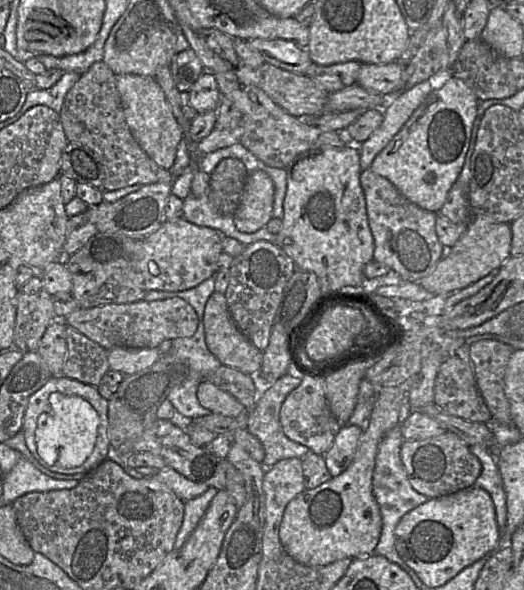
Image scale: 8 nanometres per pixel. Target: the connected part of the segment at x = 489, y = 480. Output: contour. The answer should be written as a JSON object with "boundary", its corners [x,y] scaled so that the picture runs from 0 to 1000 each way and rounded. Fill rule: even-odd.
{"boundary":[[[918,754],[895,756],[897,764],[914,778],[920,788],[916,807],[908,812],[905,825],[927,831],[943,853],[947,886],[958,905],[968,883],[966,837],[952,800],[947,776],[939,761]]]}

